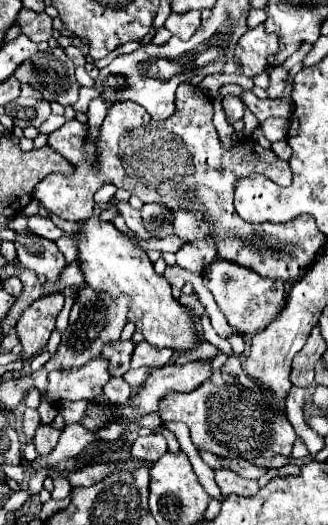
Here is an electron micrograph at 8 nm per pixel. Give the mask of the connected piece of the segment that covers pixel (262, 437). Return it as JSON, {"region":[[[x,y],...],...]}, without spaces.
{"region":[[[237,357],[215,371],[201,387],[191,393],[173,393],[161,399],[159,417],[161,421],[181,421],[191,431],[191,441],[197,449],[209,451],[227,459],[257,459],[289,455],[293,441],[297,439],[285,413],[275,417],[261,417],[261,409],[267,401],[261,397],[261,387],[243,371]]]}

